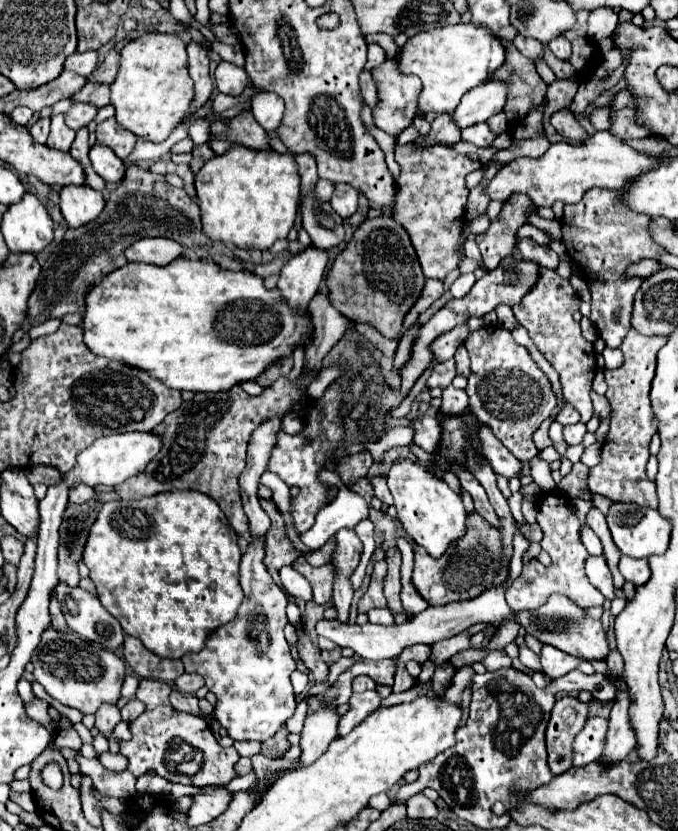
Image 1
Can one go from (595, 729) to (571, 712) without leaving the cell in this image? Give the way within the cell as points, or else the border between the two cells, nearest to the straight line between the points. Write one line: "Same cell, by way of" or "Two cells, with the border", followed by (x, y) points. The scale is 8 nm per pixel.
Two cells, with the border (573, 766), (573, 743), (575, 742), (575, 737), (577, 737), (577, 735), (583, 730), (583, 727), (585, 727), (587, 721), (590, 718)

